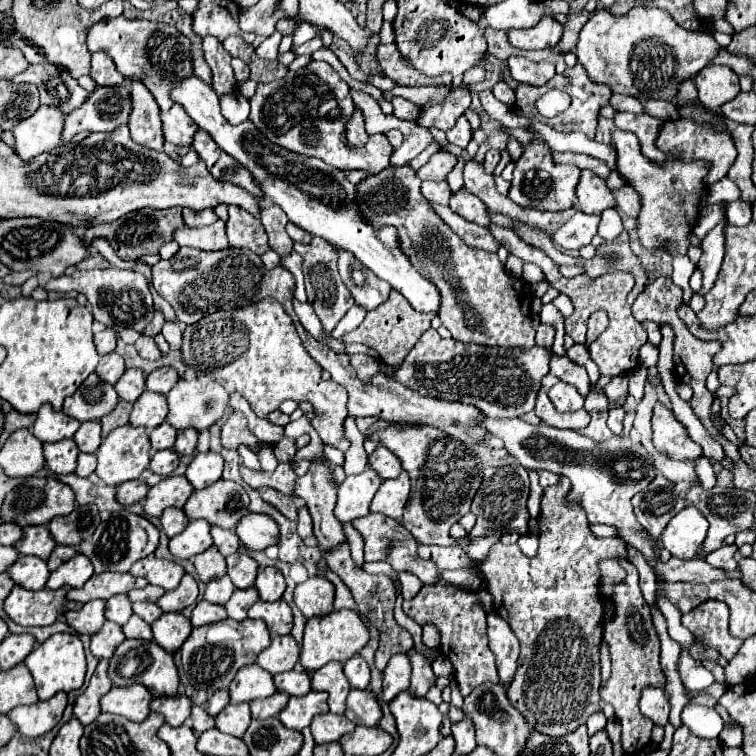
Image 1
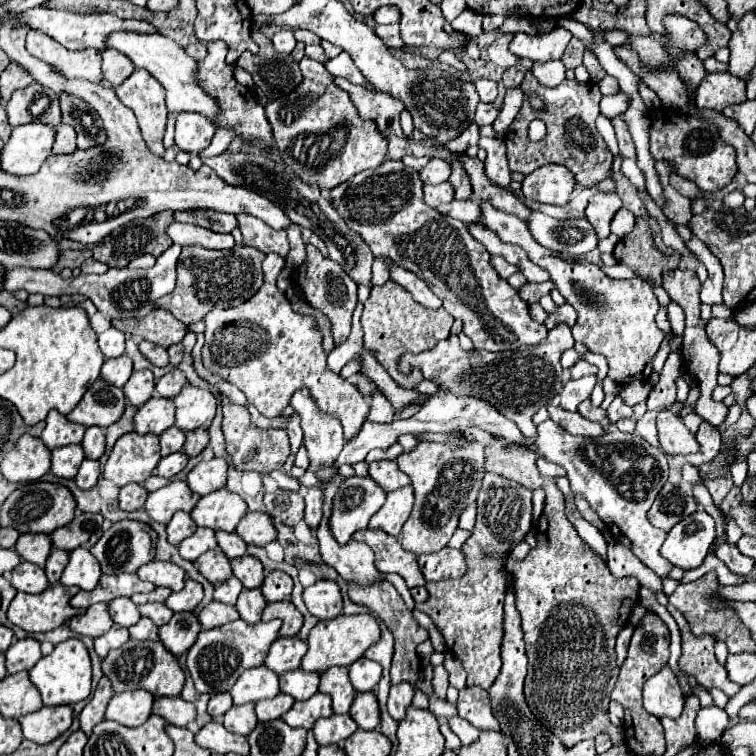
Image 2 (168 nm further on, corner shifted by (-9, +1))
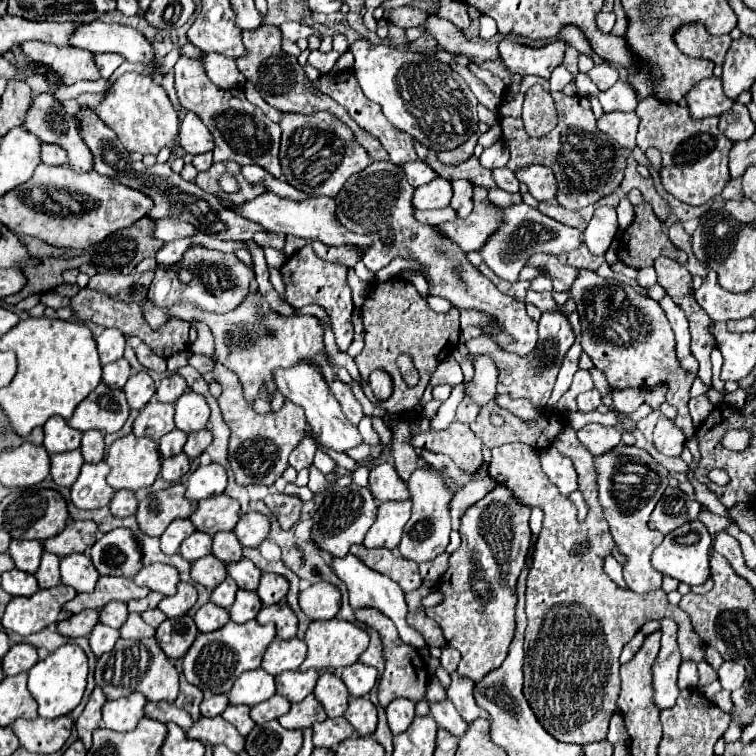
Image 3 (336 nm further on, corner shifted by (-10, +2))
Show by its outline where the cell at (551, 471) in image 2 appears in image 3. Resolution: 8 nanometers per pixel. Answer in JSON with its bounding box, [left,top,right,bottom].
[539,446,577,496]

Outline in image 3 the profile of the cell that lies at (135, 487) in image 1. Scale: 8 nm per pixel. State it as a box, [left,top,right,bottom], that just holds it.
[111,490,137,518]

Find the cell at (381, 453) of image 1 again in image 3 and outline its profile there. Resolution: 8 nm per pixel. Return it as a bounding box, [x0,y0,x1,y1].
[369,462,409,502]

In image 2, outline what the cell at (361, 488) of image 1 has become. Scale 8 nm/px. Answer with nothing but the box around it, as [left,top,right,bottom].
[330,477,386,545]

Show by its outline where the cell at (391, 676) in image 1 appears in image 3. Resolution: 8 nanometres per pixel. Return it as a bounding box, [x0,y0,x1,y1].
[387,698,415,734]

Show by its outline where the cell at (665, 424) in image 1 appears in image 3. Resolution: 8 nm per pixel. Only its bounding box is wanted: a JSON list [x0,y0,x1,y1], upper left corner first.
[653,418,685,456]

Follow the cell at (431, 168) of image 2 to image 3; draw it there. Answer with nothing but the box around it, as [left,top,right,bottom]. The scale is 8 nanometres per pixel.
[401,160,439,186]

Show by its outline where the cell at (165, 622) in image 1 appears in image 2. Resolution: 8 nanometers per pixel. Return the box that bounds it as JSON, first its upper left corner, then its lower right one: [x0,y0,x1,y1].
[158,613,202,657]

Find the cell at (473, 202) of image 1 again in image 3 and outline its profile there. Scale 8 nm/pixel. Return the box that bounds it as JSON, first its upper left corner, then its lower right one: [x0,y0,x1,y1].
[415,206,457,226]

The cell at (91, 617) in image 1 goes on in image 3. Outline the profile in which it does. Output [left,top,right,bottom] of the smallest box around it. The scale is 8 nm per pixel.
[57,610,99,638]

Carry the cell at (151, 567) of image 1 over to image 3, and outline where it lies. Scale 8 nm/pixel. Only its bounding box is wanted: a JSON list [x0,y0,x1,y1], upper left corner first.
[133,564,179,596]

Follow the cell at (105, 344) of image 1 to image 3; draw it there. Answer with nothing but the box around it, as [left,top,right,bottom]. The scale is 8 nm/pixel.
[95,328,125,364]

